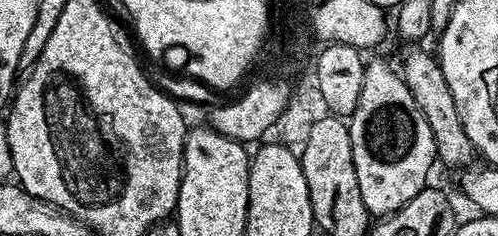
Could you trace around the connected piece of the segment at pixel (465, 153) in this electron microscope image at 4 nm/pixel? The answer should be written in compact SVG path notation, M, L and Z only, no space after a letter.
M410 47L402 57L400 76L402 82L412 91L412 99L416 99L416 107L428 119L428 127L432 127L435 156L448 165L467 166L474 157L474 146L464 131L464 123L460 123L460 115L456 111L456 99L452 99L452 91L448 91L448 83L444 79L444 71L440 67L437 56L433 52L421 53L421 48Z

